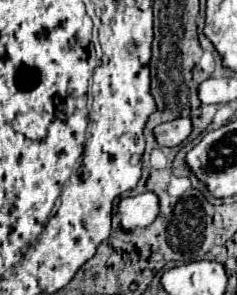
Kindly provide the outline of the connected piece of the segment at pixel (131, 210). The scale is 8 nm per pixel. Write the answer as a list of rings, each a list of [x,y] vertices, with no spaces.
[[[144,192],[138,196],[126,196],[118,204],[118,216],[124,230],[146,228],[158,216],[158,196],[154,192]]]

